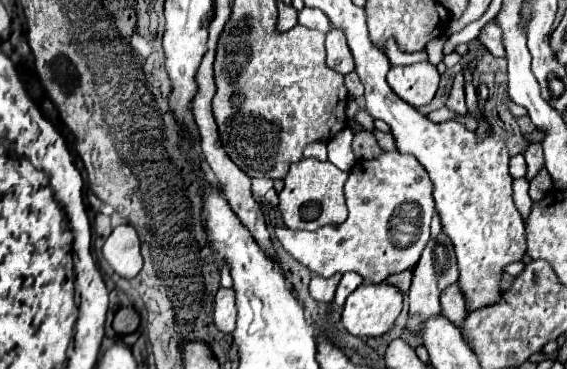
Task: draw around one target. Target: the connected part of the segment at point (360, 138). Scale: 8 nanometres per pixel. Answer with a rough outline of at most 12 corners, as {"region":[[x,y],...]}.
{"region":[[367,130],[355,134],[353,152],[357,160],[383,154],[375,136]]}

